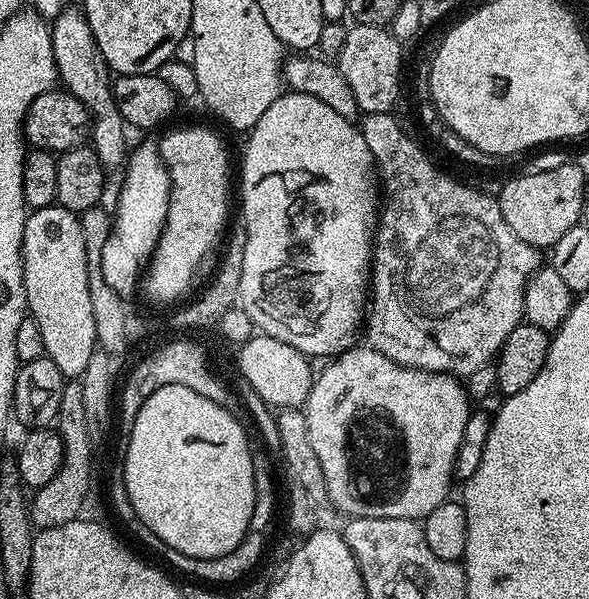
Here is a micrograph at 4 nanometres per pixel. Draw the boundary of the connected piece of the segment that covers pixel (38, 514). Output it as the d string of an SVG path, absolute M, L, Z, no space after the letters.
M68 383L64 386L58 418L58 432L61 439L64 440L62 467L58 467L58 475L54 475L54 479L50 479L50 483L46 483L42 488L36 490L36 494L30 502L32 524L37 530L62 527L62 523L77 520L82 499L94 485L91 457L94 438L87 429L85 408L82 405L82 387L79 383Z

